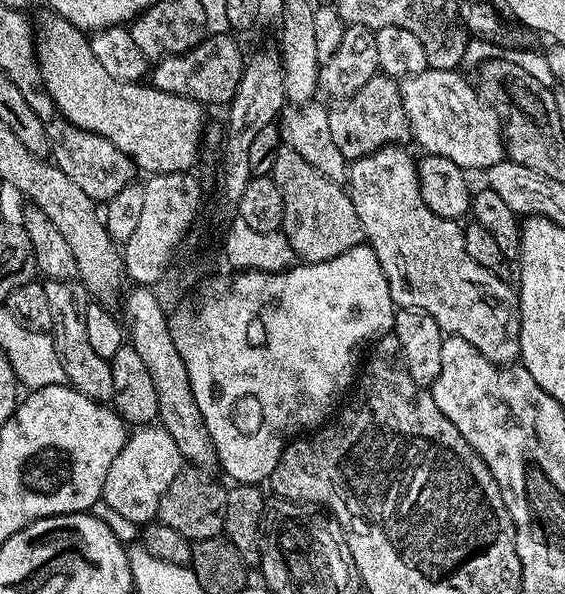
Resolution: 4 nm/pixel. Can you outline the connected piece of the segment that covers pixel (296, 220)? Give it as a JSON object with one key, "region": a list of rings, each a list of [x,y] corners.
{"region":[[[282,145],[272,159],[271,177],[281,193],[280,233],[285,235],[290,251],[302,263],[322,262],[364,243],[349,191],[342,183],[327,180],[311,164],[304,162],[290,146]]]}

